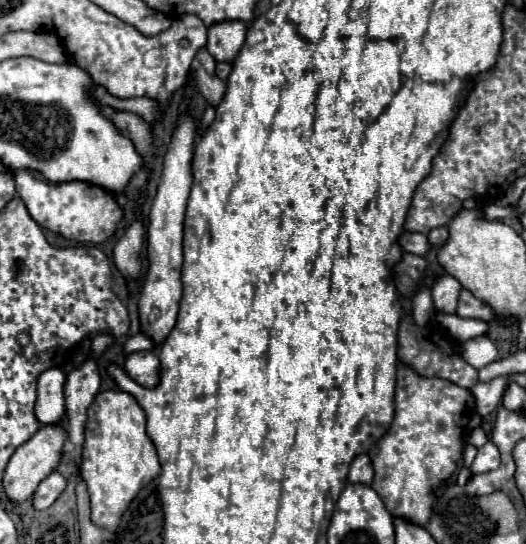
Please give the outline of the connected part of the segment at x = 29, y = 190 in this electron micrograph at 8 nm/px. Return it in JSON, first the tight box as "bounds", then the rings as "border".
{"bounds":[16,169,122,243],"border":[[[18,169],[16,177],[16,193],[24,201],[30,217],[44,229],[58,233],[66,239],[74,239],[80,243],[102,243],[110,235],[114,235],[116,225],[122,219],[122,209],[118,207],[114,195],[98,185],[86,181],[68,181],[68,183],[46,183],[34,179],[30,171]]]}

